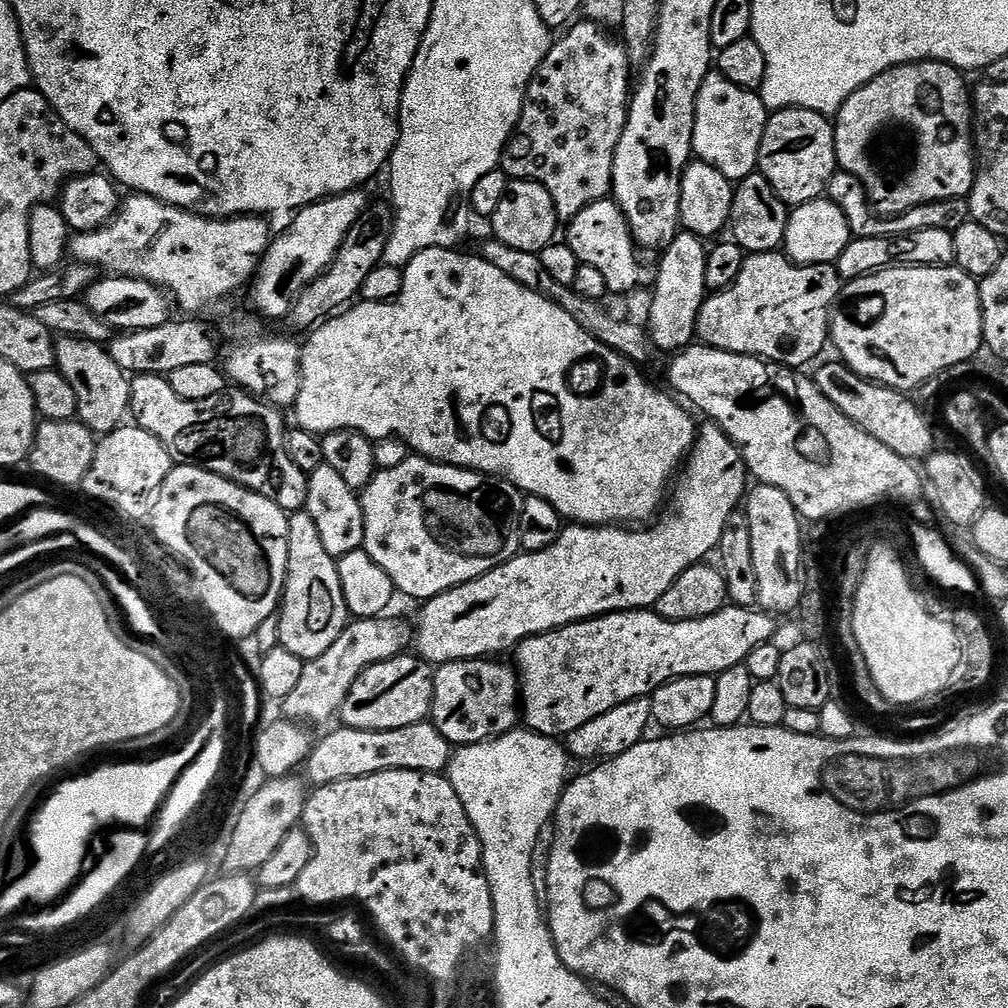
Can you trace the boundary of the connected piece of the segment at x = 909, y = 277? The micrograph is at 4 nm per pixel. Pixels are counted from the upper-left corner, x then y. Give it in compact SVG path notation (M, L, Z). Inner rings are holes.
M893 266L869 272L857 280L847 281L841 287L832 306L830 340L840 351L839 359L862 378L875 380L888 388L911 390L950 366L958 366L967 360L975 361L980 348L982 352L985 342L980 285L973 276L955 266ZM879 300L884 303L884 309L877 316L872 316L872 304Z

